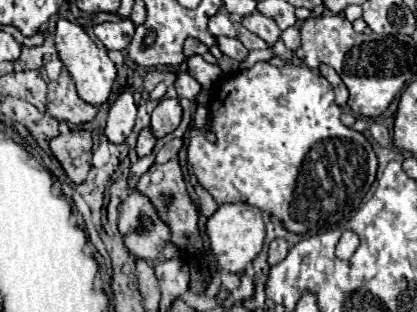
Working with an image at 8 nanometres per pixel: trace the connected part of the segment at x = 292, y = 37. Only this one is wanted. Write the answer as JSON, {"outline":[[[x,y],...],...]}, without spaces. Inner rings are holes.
{"outline":[[[288,27],[288,29],[282,33],[282,41],[284,41],[284,45],[286,45],[290,51],[298,49],[298,45],[300,45],[300,29],[298,29],[298,27]]]}

